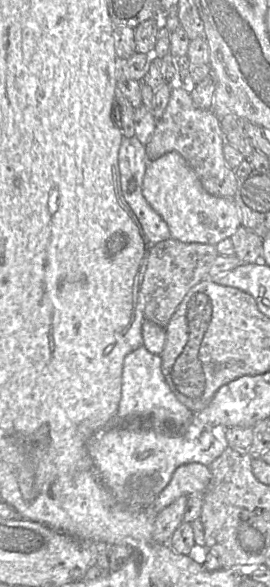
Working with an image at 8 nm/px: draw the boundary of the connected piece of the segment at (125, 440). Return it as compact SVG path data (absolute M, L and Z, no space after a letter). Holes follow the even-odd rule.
M144 345L130 352L124 359L122 372L122 393L116 418L127 421L124 426L113 426L95 433L87 443L92 458L103 483L115 501L126 508L141 510L148 507L164 490L174 471L187 463L201 463L208 466L229 447L225 436L226 427L197 427L192 419L194 412L183 405L171 391L162 372L162 359L151 353ZM181 427L180 432L171 431Z

